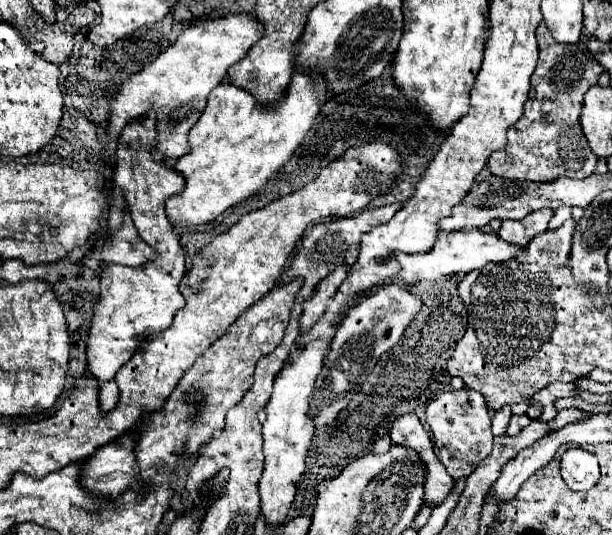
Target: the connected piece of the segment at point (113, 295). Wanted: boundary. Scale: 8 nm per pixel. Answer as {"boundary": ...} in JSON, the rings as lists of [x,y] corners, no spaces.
{"boundary":[[[155,111],[139,121],[127,125],[117,141],[117,161],[113,185],[121,201],[127,201],[131,219],[139,231],[139,237],[157,249],[159,259],[145,263],[141,267],[121,267],[109,265],[101,267],[101,293],[99,303],[95,305],[93,325],[89,329],[87,341],[87,371],[99,381],[99,401],[101,409],[113,409],[119,399],[119,389],[115,375],[121,365],[133,357],[143,335],[159,333],[167,329],[175,313],[185,305],[183,295],[179,293],[179,283],[187,273],[185,267],[185,249],[179,241],[179,235],[173,231],[169,217],[165,215],[165,203],[169,197],[183,191],[183,177],[165,161],[155,161],[153,149],[157,145],[155,129]]]}

